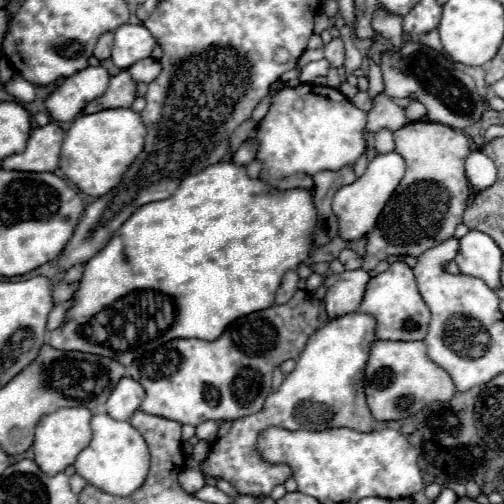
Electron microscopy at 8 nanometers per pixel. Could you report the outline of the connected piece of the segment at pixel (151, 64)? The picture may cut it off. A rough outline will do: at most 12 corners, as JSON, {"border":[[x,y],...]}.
{"border":[[144,58],[132,68],[136,82],[152,82],[162,72],[162,64]]}

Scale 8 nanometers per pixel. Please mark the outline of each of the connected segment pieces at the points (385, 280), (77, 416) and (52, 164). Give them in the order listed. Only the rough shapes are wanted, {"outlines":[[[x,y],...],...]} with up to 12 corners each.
{"outlines":[[[404,262],[376,274],[358,312],[378,340],[424,340],[430,310]],[[60,408],[36,426],[32,450],[56,476],[90,444],[88,408]],[[50,120],[32,130],[26,150],[4,158],[2,168],[54,172],[62,128]]]}

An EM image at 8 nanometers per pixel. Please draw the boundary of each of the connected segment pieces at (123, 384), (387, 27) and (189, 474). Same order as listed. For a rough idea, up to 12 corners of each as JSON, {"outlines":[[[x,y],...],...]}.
{"outlines":[[[124,378],[112,390],[106,412],[130,420],[144,400],[144,388]],[[382,12],[372,20],[392,46],[404,42],[402,18]],[[184,468],[180,486],[196,494],[206,484],[200,468]]]}

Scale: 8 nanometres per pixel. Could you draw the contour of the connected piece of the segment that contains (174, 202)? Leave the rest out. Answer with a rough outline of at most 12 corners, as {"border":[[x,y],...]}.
{"border":[[232,162],[140,206],[52,348],[124,366],[270,308],[308,190]]}

